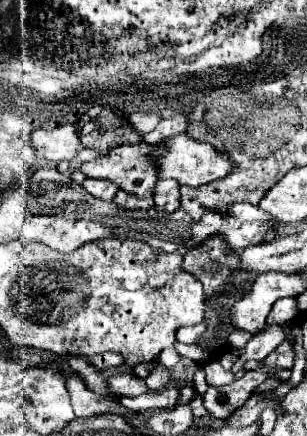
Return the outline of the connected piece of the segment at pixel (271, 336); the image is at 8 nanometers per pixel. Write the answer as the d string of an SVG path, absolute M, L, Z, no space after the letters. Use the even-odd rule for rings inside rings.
M276 324L264 328L260 334L252 336L250 342L246 344L244 352L240 354L240 358L236 360L236 364L232 367L232 373L236 374L240 371L240 368L242 368L248 360L264 360L278 344L284 342L284 338L286 338L284 328L282 328L282 326L276 326Z

